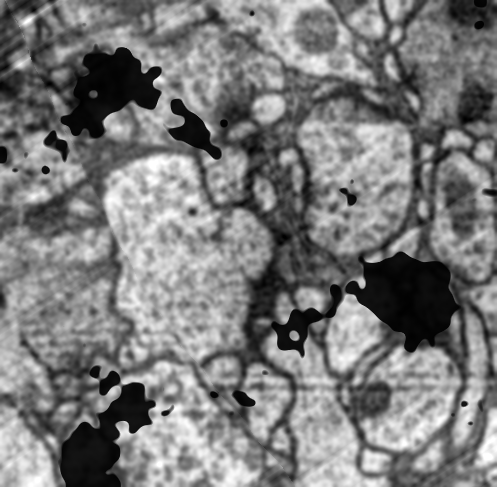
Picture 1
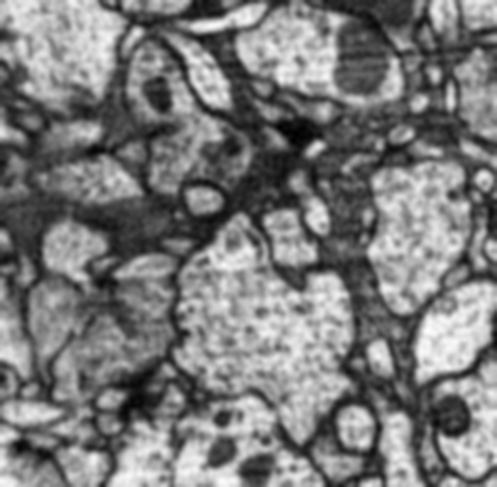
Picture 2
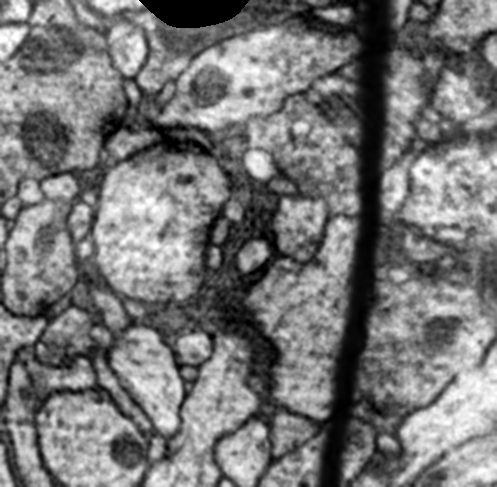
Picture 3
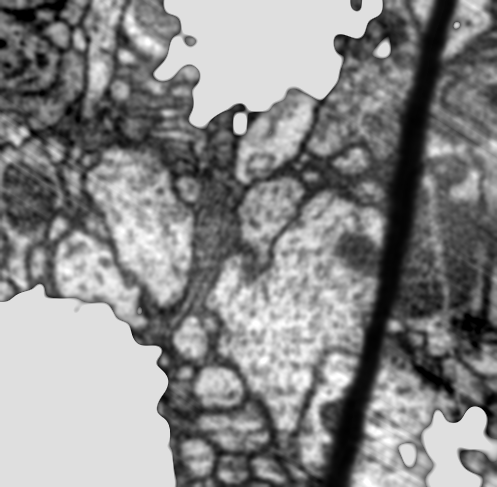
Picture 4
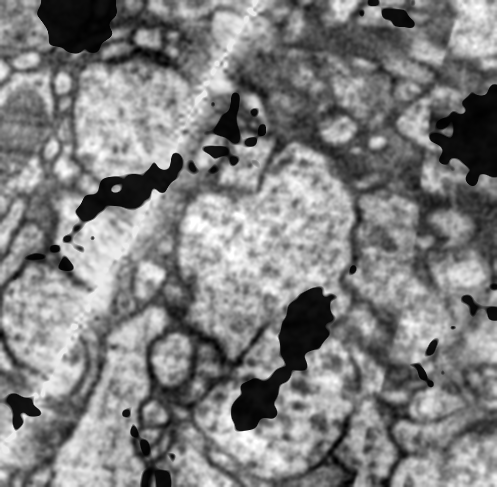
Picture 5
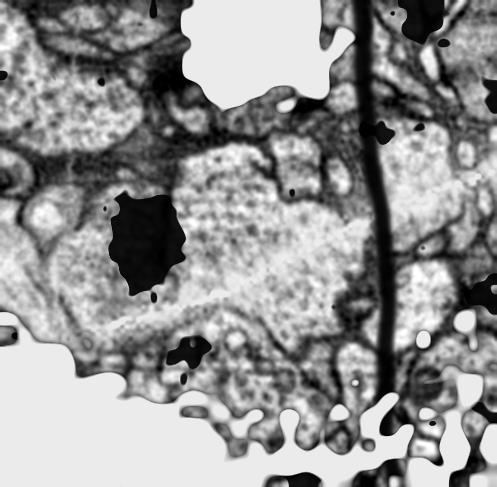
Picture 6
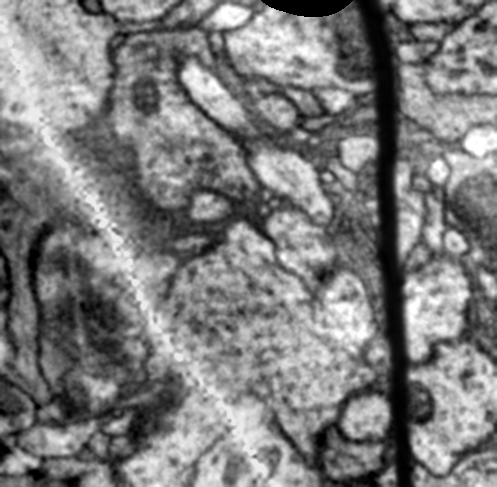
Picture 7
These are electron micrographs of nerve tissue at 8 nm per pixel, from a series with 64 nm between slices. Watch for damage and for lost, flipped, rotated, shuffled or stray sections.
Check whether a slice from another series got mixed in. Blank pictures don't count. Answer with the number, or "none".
none

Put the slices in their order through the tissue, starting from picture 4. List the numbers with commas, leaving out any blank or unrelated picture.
4, 7, 2, 5, 6, 1, 3

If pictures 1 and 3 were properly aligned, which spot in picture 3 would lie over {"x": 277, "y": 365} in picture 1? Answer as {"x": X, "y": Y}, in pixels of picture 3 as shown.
{"x": 230, "y": 420}

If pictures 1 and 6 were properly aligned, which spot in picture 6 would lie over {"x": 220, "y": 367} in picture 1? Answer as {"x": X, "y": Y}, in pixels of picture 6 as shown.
{"x": 306, "y": 348}

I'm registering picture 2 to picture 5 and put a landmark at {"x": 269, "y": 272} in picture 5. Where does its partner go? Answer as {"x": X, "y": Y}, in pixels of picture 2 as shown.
{"x": 259, "y": 340}

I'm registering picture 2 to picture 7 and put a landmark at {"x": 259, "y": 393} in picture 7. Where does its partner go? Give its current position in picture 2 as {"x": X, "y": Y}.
{"x": 260, "y": 394}

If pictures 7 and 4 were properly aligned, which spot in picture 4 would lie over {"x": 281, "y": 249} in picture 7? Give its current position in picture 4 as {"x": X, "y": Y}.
{"x": 291, "y": 210}

